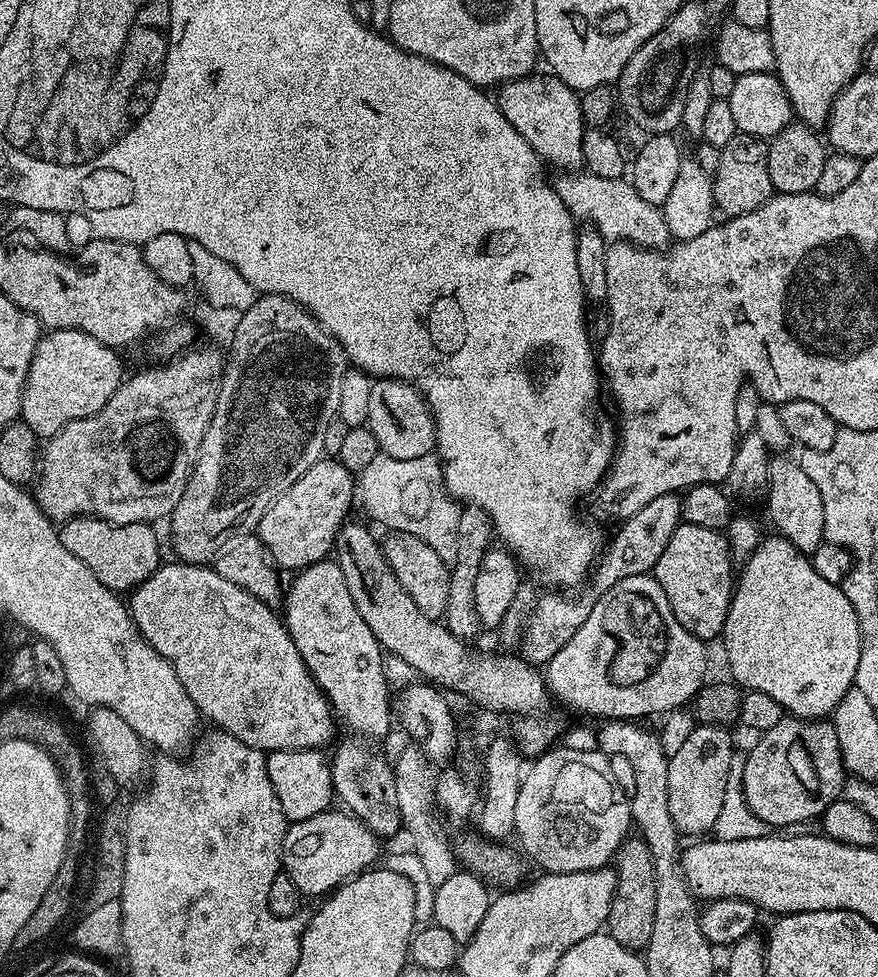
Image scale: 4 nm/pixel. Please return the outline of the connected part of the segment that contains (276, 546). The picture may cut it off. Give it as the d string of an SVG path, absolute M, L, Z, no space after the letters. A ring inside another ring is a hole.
M322 458L266 510L260 519L258 535L268 555L281 569L309 568L331 553L328 551L332 543L338 540L349 519L352 495L358 492L357 481L355 484L352 480L355 480L354 473L336 458Z

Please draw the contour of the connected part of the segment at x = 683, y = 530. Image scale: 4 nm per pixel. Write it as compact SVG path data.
M681 522L674 530L658 559L654 575L658 586L666 593L666 602L674 610L674 618L682 622L690 634L699 640L711 642L724 631L728 607L732 605L734 591L734 561L723 531L706 530L706 526L694 526Z

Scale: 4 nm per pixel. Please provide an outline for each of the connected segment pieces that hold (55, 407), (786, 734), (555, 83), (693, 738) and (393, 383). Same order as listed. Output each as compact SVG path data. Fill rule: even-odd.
M58 328L41 335L22 390L19 419L38 438L47 438L58 434L72 420L98 414L126 379L120 356L117 349L90 338L82 330Z
M781 718L773 726L767 728L759 737L760 741L752 748L752 753L747 753L744 762L744 797L748 803L748 808L758 818L762 818L762 822L766 822L773 829L788 830L791 824L804 824L807 820L823 817L826 806L830 806L830 802L841 799L846 783L846 773L844 770L844 763L842 762L842 754L840 753L840 746L838 744L838 734L832 723L824 718Z
M529 74L521 76L518 80L505 80L503 84L499 85L498 103L502 114L506 118L506 122L510 122L510 126L514 126L514 130L518 130L518 134L522 134L522 138L526 138L530 142L530 146L538 153L541 161L547 162L549 165L552 163L554 167L560 168L558 170L579 169L584 163L582 142L586 131L579 95L570 86L566 86L566 82L562 82L556 76L551 74L536 75Z
M697 723L696 728L686 738L678 754L668 758L666 787L670 798L670 818L684 838L700 838L711 833L718 822L722 810L722 798L726 798L726 778L734 749L732 736L727 727L718 724ZM692 836L692 837L688 837Z
M380 378L373 383L367 428L377 439L379 451L390 458L422 458L436 446L436 423L424 395L413 384L399 378Z

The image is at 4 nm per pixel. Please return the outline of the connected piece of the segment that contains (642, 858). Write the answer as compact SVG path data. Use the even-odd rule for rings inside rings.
M632 834L621 844L618 855L614 860L616 870L616 889L610 906L610 914L606 931L614 938L614 942L622 942L622 946L633 950L647 949L650 934L654 934L654 906L658 903L658 886L654 874L654 862L650 858L650 846L639 834Z

